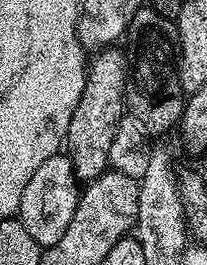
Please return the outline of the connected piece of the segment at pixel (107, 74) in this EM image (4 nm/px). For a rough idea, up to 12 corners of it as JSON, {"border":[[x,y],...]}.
{"border":[[117,48],[88,63],[65,129],[78,179],[106,173],[123,121],[127,63]]}

